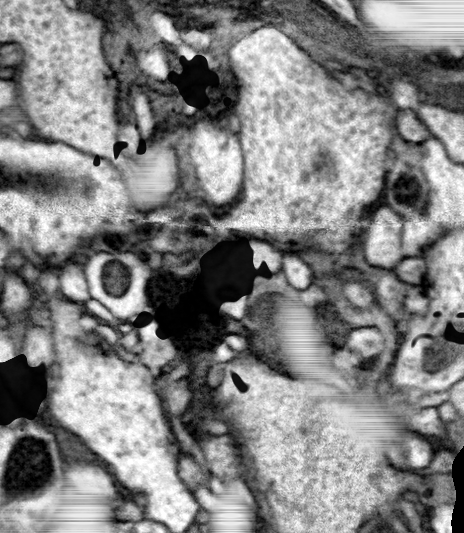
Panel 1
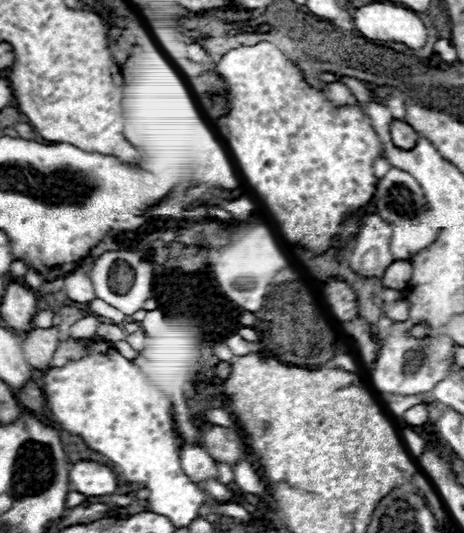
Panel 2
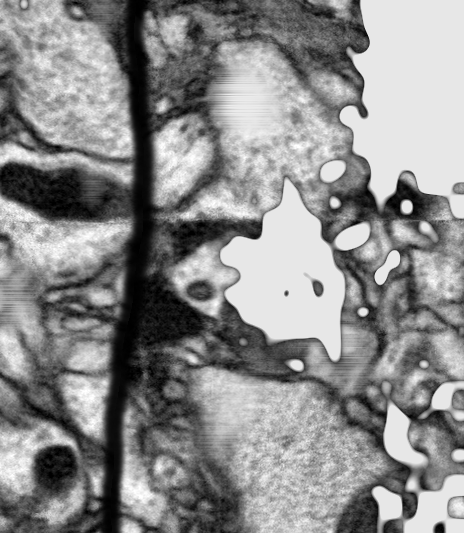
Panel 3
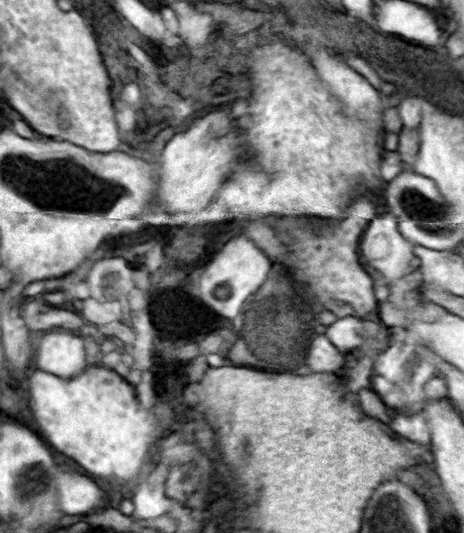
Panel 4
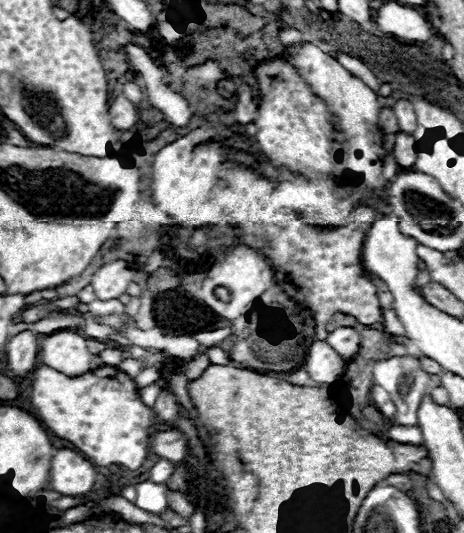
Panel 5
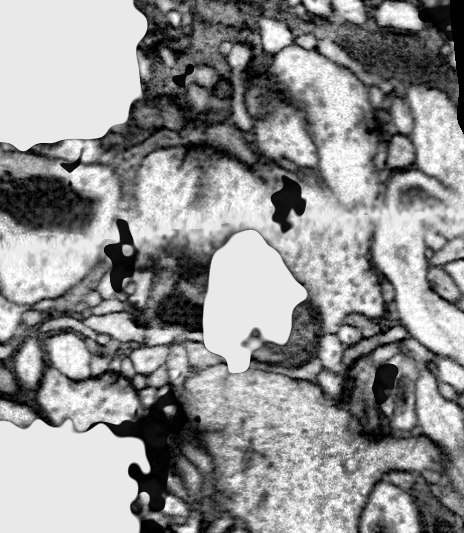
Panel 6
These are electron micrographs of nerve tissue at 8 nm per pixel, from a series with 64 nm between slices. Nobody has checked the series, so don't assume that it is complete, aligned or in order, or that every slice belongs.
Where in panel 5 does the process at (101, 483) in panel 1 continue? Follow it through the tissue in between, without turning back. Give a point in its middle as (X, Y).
(71, 475)

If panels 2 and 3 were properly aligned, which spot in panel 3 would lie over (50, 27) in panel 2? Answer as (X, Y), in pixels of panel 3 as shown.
(54, 33)

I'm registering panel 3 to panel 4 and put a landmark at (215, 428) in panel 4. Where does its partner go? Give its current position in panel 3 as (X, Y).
(198, 427)

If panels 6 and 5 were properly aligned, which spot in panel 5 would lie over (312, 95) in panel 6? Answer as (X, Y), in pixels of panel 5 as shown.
(324, 96)

